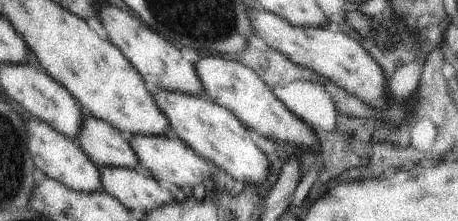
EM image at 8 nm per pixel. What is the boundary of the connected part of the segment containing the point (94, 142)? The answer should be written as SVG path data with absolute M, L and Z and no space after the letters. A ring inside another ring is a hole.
M83 112L83 129L75 141L99 167L128 167L134 169L140 161L130 147L130 134L116 129L107 121Z

